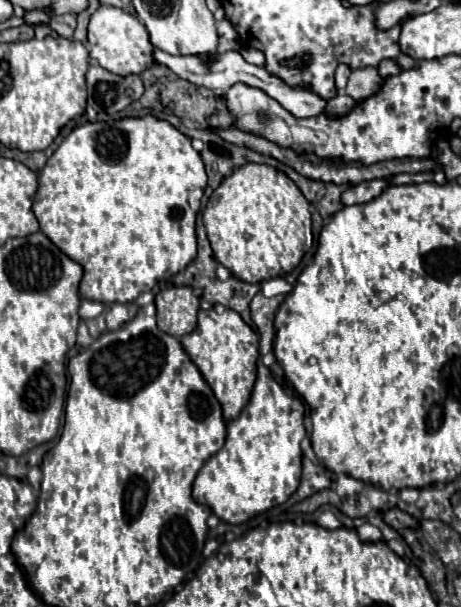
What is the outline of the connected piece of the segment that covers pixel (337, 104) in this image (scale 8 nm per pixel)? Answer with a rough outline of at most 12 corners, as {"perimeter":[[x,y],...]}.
{"perimeter":[[337,94],[327,102],[325,114],[341,118],[355,106],[347,94]]}

